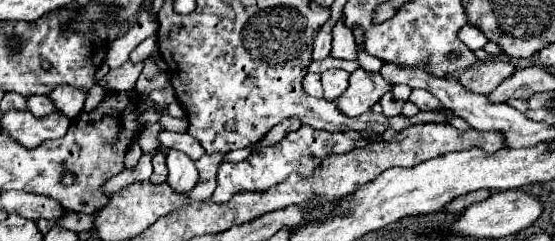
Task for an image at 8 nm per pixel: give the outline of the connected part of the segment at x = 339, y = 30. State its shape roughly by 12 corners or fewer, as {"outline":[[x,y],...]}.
{"outline":[[341,17],[333,27],[333,51],[339,59],[357,57],[353,33]]}

